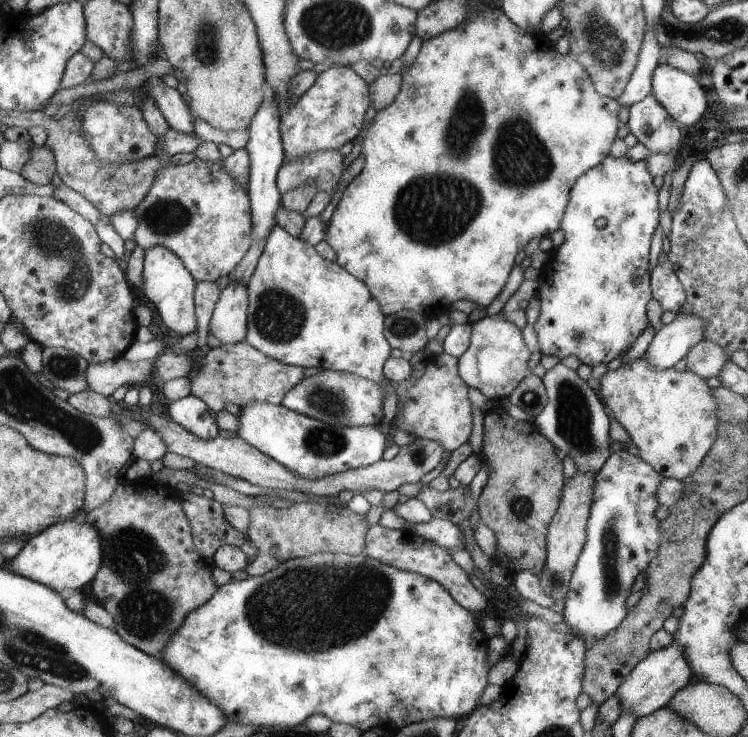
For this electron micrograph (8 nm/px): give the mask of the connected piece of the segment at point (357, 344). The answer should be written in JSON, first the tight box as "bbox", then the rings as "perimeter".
{"bbox":[243,224,398,425],"perimeter":[[[273,224],[246,288],[248,306],[246,336],[243,338],[246,344],[285,366],[345,372],[381,384],[383,421],[387,425],[392,424],[398,401],[396,384],[388,382],[382,372],[383,364],[391,351],[385,338],[385,314],[362,281],[351,276],[335,262],[323,260],[315,252],[314,246],[290,236],[277,224]]]}

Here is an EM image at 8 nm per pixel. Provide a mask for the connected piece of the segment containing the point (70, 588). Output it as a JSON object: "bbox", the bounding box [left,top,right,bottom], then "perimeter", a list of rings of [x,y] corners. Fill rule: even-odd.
{"bbox":[7,518,103,595],"perimeter":[[[80,518],[55,524],[45,532],[31,537],[23,550],[7,566],[20,576],[31,578],[68,595],[81,590],[94,579],[102,567],[102,552],[103,536],[95,528],[95,524],[89,524]]]}

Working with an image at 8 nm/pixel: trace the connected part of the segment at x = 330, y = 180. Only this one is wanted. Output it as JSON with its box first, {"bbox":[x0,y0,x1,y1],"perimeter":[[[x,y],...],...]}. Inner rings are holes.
{"bbox":[275,150,344,194],"perimeter":[[[338,150],[305,154],[291,162],[284,159],[276,175],[275,186],[280,194],[284,194],[303,186],[307,180],[313,180],[317,191],[331,191],[344,170],[343,159]]]}

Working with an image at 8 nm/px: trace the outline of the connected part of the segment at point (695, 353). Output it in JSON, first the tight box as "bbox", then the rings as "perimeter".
{"bbox":[685,339,728,379],"perimeter":[[[702,339],[685,354],[685,370],[702,379],[715,377],[728,359],[718,345]]]}

